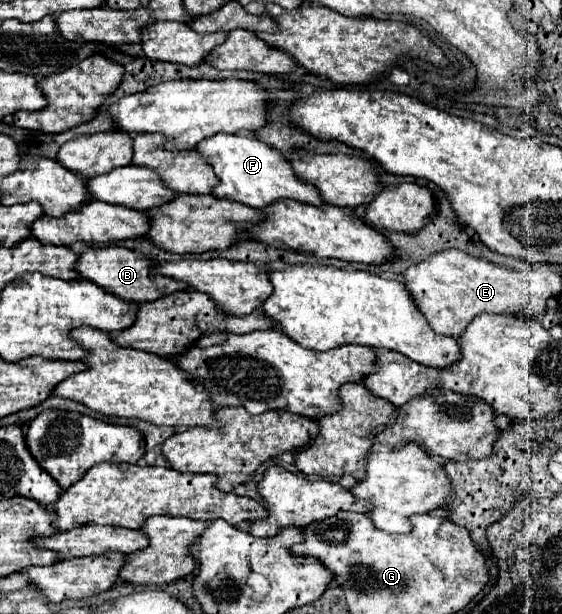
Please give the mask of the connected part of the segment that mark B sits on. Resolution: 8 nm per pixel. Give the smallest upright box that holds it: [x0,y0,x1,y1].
[73,247,181,301]

